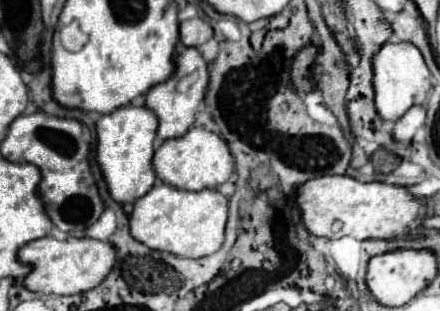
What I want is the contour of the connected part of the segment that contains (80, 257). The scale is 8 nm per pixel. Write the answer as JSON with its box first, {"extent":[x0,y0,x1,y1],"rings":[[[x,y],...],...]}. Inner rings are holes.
{"extent":[18,236,116,294],"rings":[[[44,236],[38,240],[32,240],[24,244],[18,250],[18,260],[32,270],[24,276],[22,284],[36,292],[36,294],[80,294],[86,290],[96,288],[106,274],[112,270],[116,262],[116,250],[108,242],[92,240],[92,238],[66,238],[66,240],[54,240],[52,236]]]}

